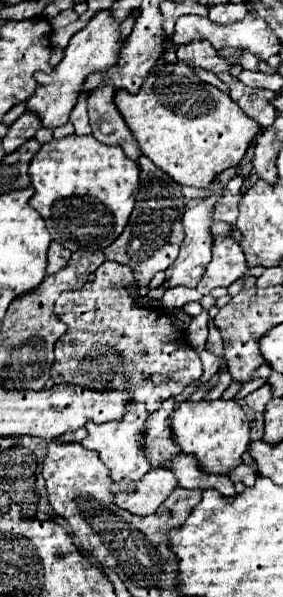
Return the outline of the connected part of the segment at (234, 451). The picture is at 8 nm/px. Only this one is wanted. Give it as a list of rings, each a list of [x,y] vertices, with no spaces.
[[[235,400],[181,402],[171,414],[169,428],[181,452],[195,456],[207,474],[229,474],[243,462],[241,456],[249,448],[249,420]]]

